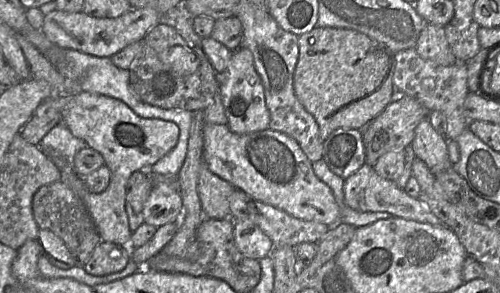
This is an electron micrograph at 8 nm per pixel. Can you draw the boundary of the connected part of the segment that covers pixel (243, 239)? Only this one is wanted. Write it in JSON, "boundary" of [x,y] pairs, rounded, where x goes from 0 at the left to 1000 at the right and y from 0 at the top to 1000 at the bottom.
{"boundary":[[[466,754],[468,816],[476,853],[496,881],[520,887],[546,846],[542,819],[510,765],[496,754]]]}

